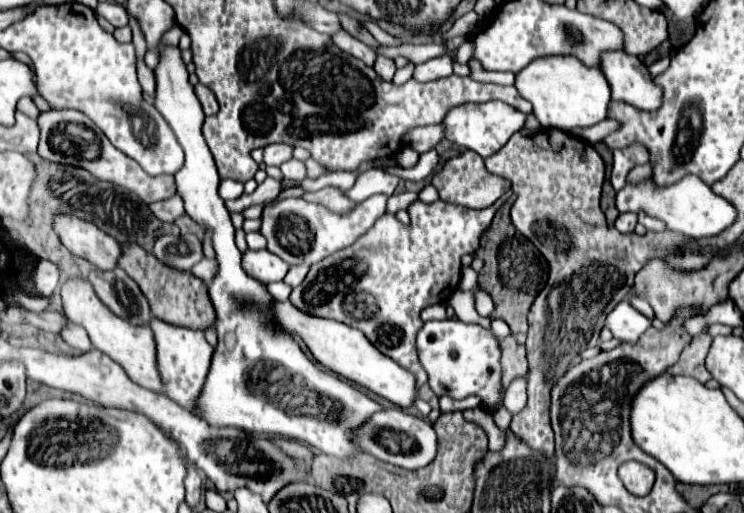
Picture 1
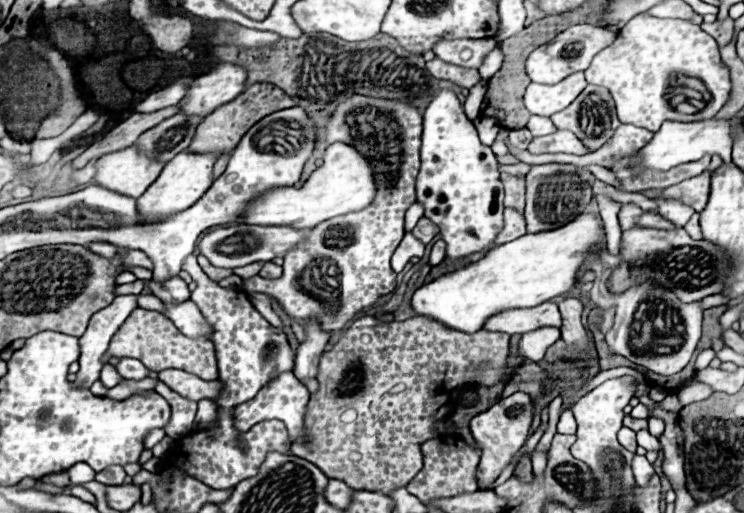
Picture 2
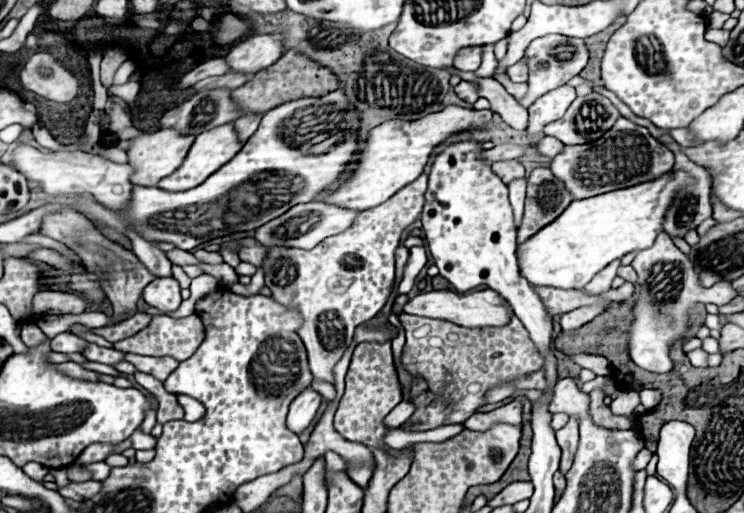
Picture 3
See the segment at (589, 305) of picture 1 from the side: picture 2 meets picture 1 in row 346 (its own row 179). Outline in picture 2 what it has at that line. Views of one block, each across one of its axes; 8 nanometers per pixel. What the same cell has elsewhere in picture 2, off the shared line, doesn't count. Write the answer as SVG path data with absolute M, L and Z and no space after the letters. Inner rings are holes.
M540 164L526 174L526 226L528 232L544 232L572 222L592 200L592 188L580 180L570 164Z

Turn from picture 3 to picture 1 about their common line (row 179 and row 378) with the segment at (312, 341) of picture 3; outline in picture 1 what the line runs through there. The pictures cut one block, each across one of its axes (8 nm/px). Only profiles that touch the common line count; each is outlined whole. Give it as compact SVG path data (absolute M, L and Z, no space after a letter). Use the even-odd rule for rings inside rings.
M510 192L484 210L470 210L470 208L454 206L454 204L448 204L442 200L432 202L432 204L424 204L418 200L408 208L408 214L410 214L408 226L404 226L394 214L384 214L378 220L378 224L374 224L368 230L368 234L364 234L350 248L338 250L332 256L314 264L310 268L308 276L304 278L304 282L300 286L292 288L290 302L306 314L338 320L352 328L362 330L366 334L366 338L382 354L386 354L400 366L408 368L410 372L414 372L418 386L422 386L428 376L426 376L426 370L422 368L422 364L418 362L418 354L416 354L416 332L422 328L420 312L426 306L444 302L446 288L454 288L454 292L456 292L458 282L460 282L460 268L462 268L460 258L464 254L474 254L478 250L480 234L490 226L496 210L508 200L508 196L510 196Z

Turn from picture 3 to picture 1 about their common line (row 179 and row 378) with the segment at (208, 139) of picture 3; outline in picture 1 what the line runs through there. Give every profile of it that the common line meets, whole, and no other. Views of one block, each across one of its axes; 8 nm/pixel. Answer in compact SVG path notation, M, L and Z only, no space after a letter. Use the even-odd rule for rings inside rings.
M158 318L150 320L150 328L156 338L158 370L164 380L164 394L176 400L182 408L198 414L198 396L202 394L202 382L206 382L206 372L210 370L210 360L214 348L206 342L202 330L188 330L182 326L170 326Z

